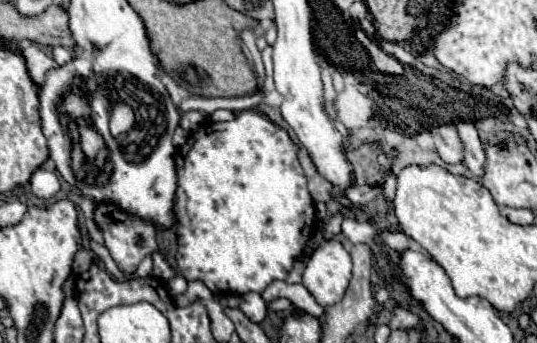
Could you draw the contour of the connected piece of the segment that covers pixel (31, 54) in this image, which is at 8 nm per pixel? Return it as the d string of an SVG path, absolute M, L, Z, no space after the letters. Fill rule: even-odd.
M28 47L22 49L22 55L25 57L27 69L32 80L41 85L45 81L46 73L49 69L58 67L58 64L43 51L37 47Z

